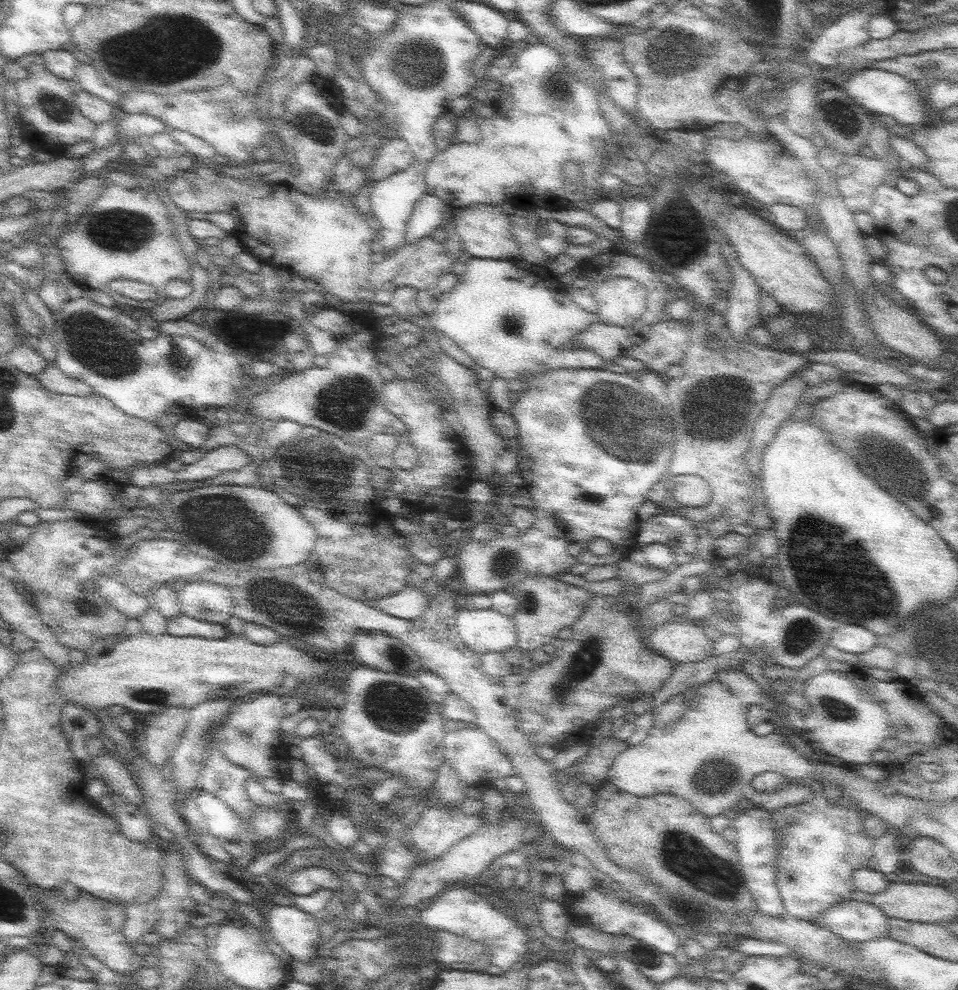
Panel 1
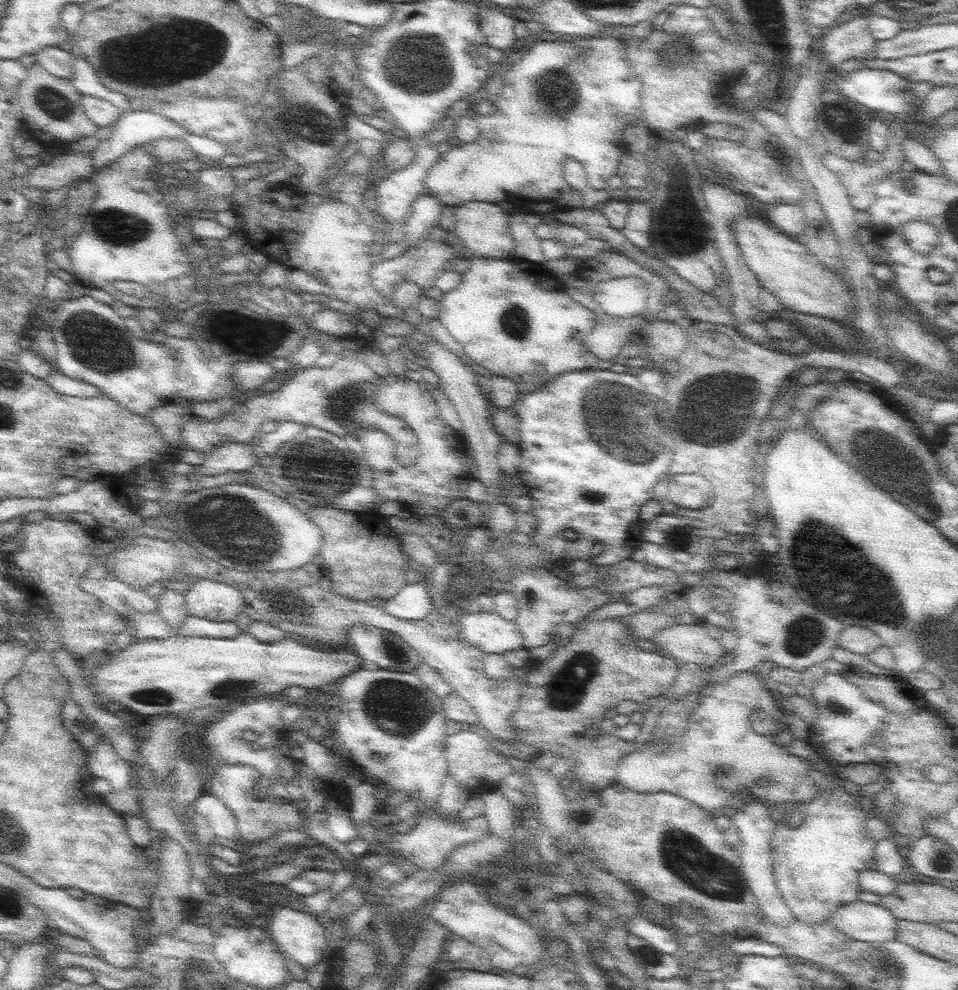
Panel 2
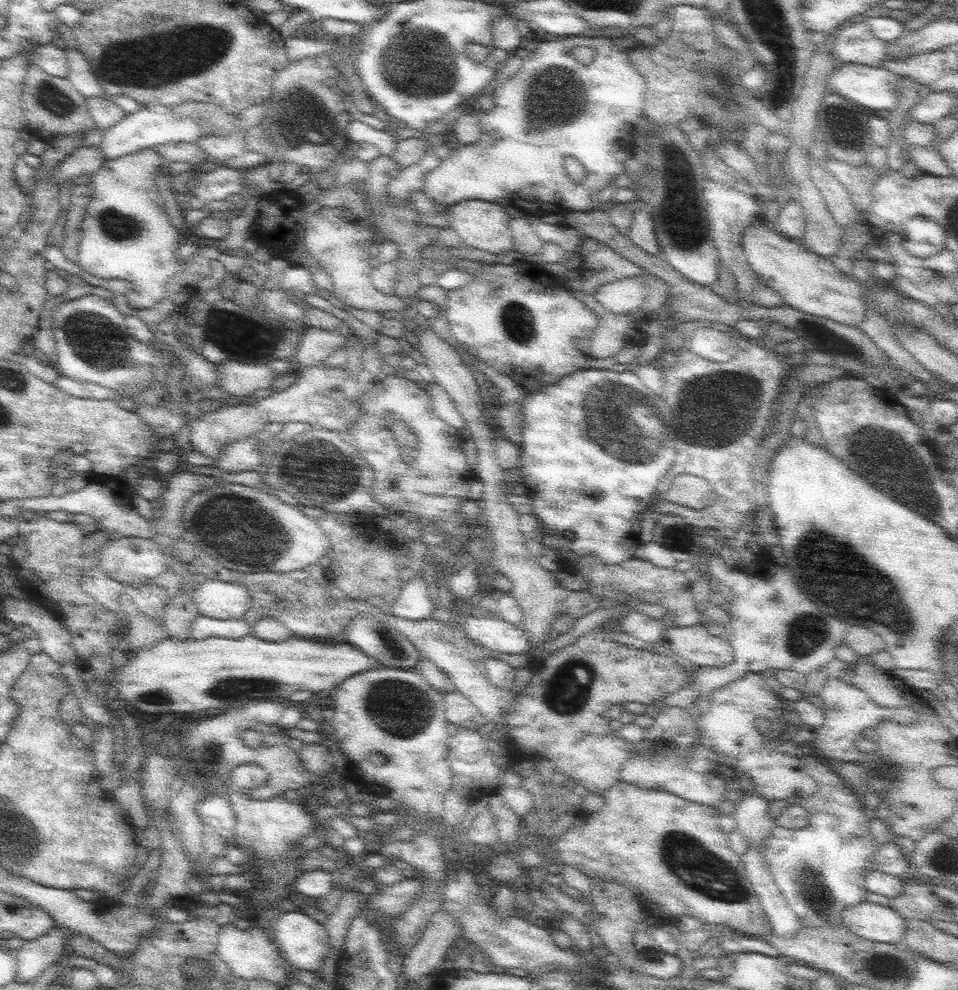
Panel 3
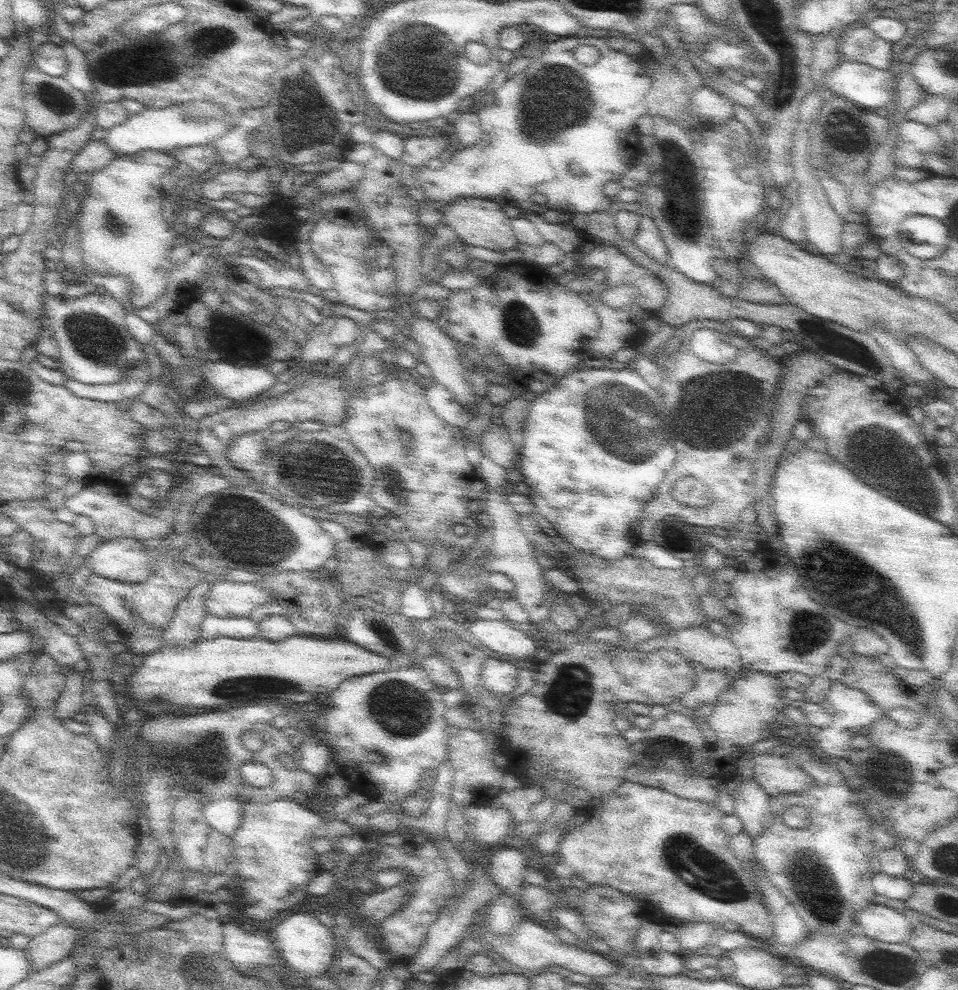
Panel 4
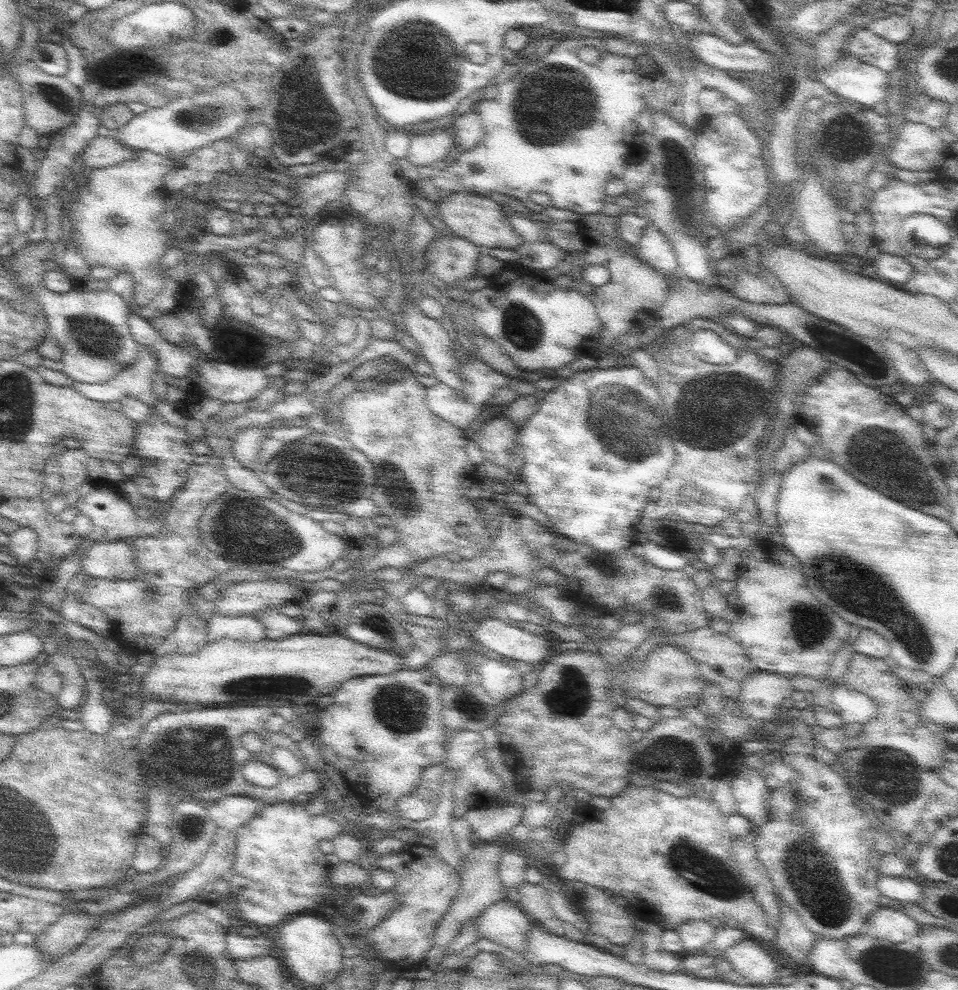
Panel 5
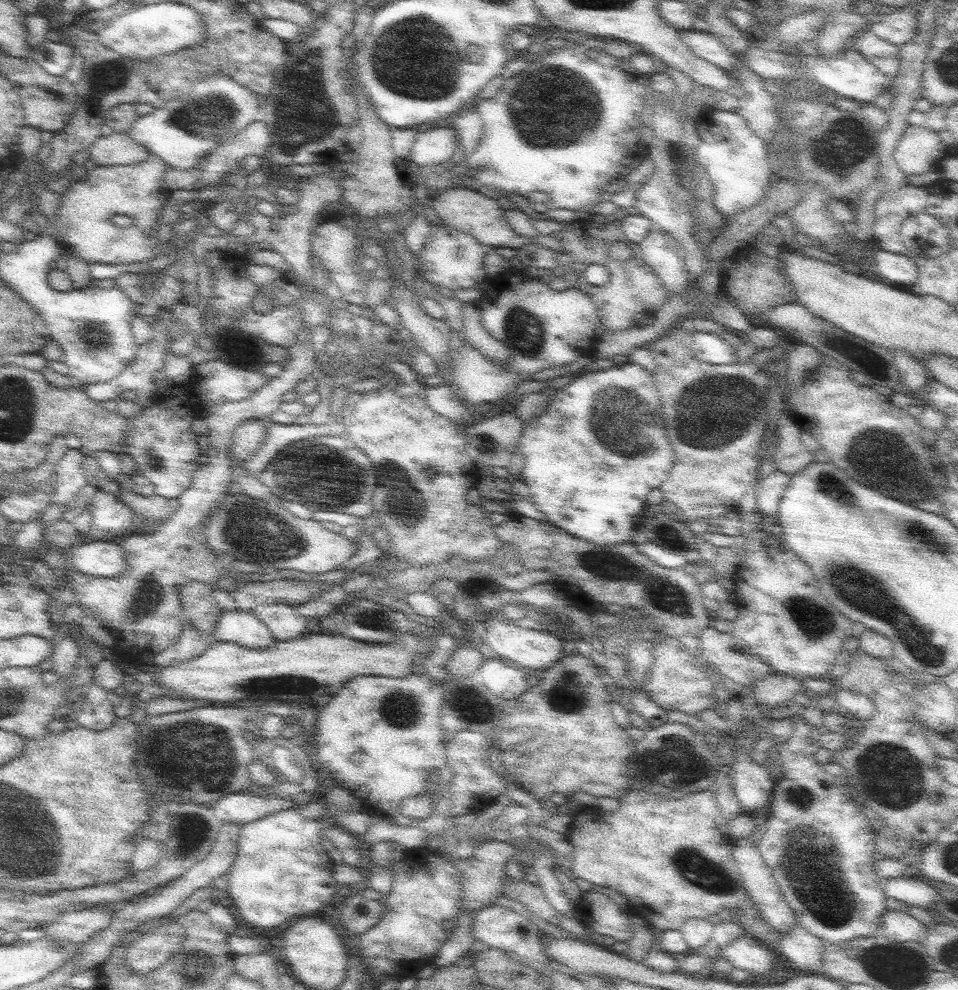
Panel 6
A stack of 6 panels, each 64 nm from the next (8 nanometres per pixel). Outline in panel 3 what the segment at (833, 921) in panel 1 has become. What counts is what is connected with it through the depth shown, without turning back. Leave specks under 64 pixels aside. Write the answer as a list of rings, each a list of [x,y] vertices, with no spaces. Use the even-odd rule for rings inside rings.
[[[871,902],[845,908],[841,922],[841,928],[849,928],[853,934],[869,942],[895,944],[903,940],[905,934],[905,920],[893,908]]]

